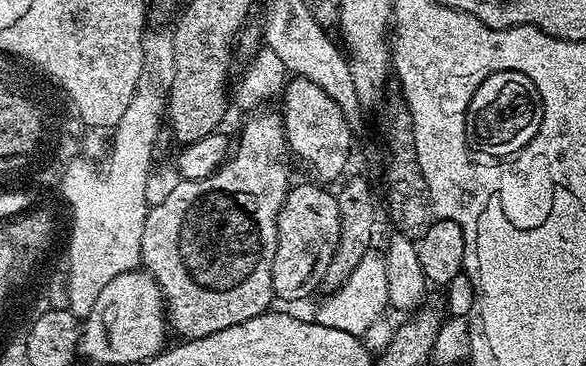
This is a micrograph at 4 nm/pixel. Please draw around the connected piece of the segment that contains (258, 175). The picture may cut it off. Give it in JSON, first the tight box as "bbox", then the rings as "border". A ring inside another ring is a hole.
{"bbox":[140,110,292,340],"border":[[[279,110],[264,111],[253,114],[253,119],[240,131],[240,144],[235,144],[234,150],[225,159],[224,164],[210,177],[201,179],[181,178],[168,191],[168,196],[161,203],[153,202],[148,209],[146,225],[142,229],[142,249],[140,262],[143,270],[155,279],[161,293],[164,295],[166,318],[171,330],[180,334],[181,340],[201,339],[210,337],[210,333],[218,333],[218,329],[230,329],[230,325],[238,325],[242,321],[250,321],[250,317],[258,317],[269,310],[274,303],[272,289],[272,274],[274,273],[274,253],[278,249],[278,229],[280,228],[280,212],[284,210],[284,202],[288,200],[292,175],[288,172],[289,145],[288,138],[284,135],[284,117]]]}

